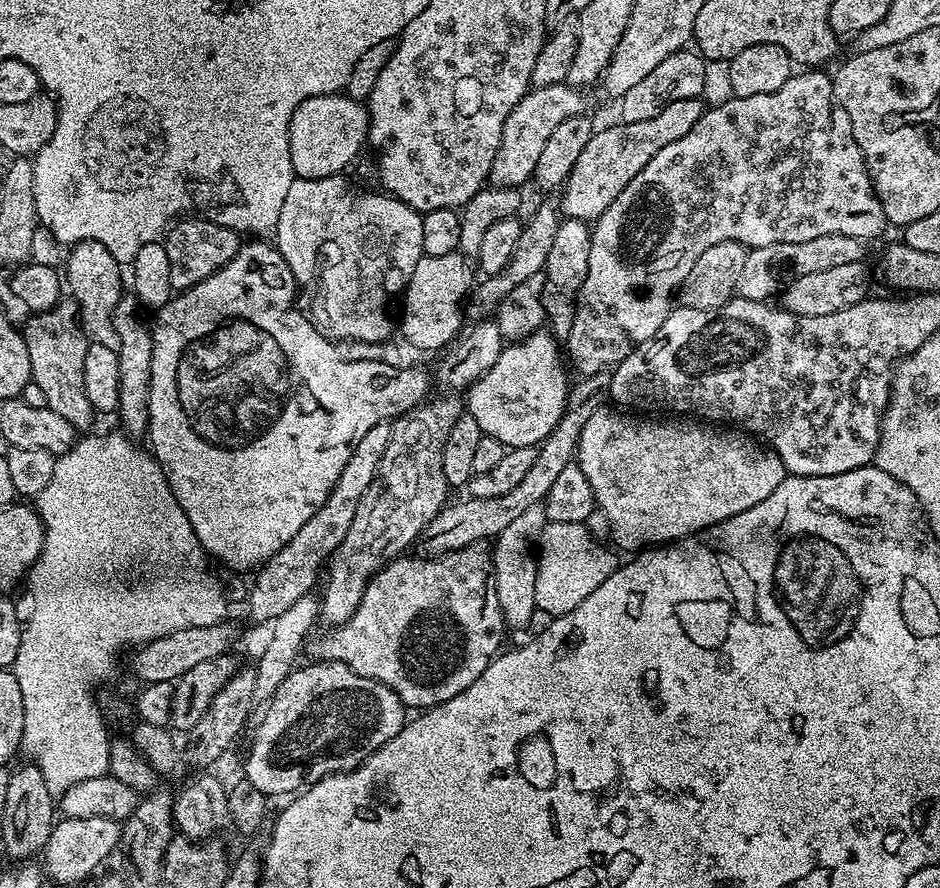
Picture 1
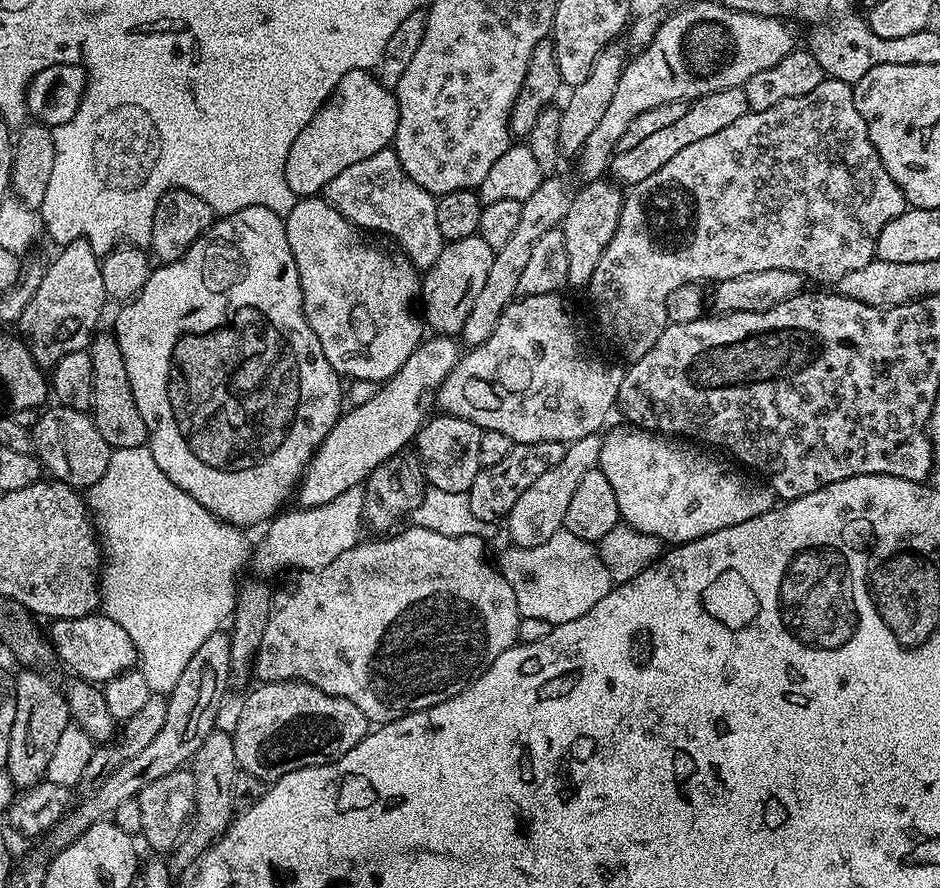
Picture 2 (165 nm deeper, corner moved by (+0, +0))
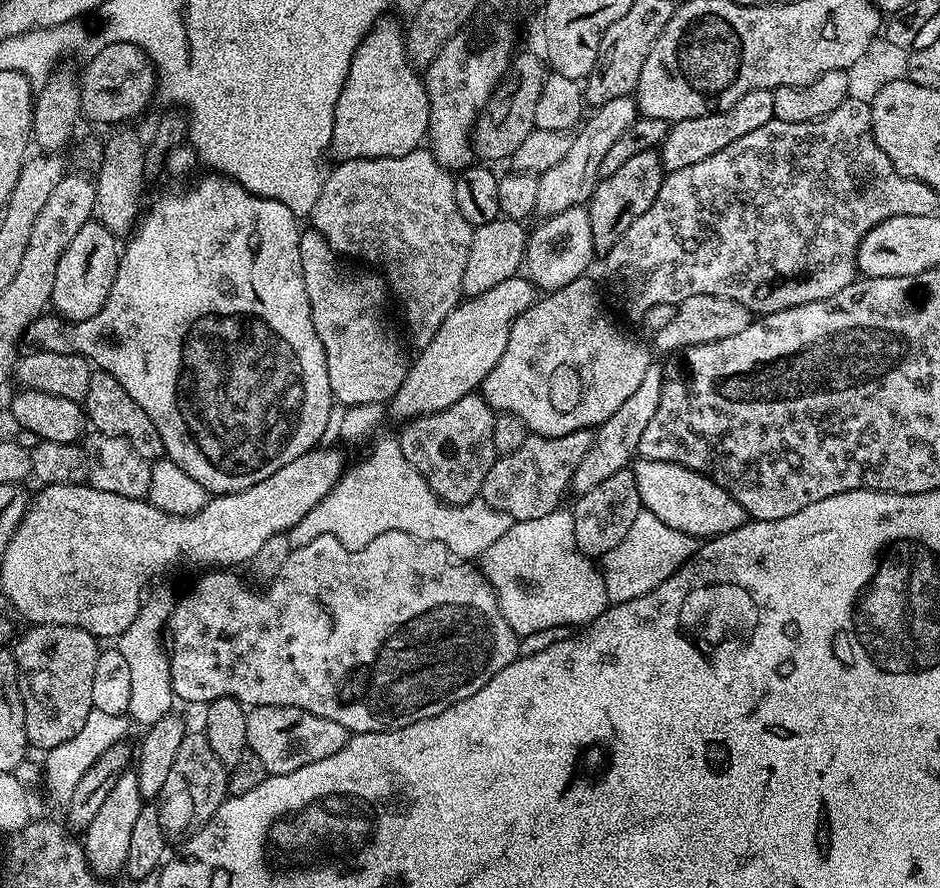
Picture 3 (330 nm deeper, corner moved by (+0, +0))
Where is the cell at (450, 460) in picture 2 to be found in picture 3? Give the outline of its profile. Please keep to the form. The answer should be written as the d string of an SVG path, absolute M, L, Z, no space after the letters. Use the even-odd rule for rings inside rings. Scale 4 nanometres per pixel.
M483 395L463 396L446 410L407 421L398 433L400 449L406 454L406 462L426 478L439 500L445 504L468 504L479 497L482 482L486 482L486 474L490 474L498 455L494 446L496 417Z

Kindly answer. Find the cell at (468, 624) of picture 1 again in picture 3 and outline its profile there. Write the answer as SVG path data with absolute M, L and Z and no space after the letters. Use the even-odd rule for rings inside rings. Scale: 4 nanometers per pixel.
M387 532L378 534L374 542L362 546L362 550L350 550L338 542L330 534L322 534L314 538L314 542L306 542L306 546L293 548L290 558L282 565L282 570L267 585L259 596L252 588L247 588L232 570L208 570L192 584L192 589L181 600L175 601L171 616L166 625L168 677L172 683L172 694L177 701L185 700L188 704L206 706L218 698L234 697L239 704L249 709L258 706L294 706L302 710L310 710L310 714L318 714L318 718L330 718L330 722L338 722L349 734L358 732L389 732L402 726L410 726L414 722L422 722L422 718L434 718L434 714L442 714L446 706L454 706L454 702L462 702L462 698L470 698L498 670L510 666L518 655L516 631L506 622L500 609L500 600L496 591L483 571L475 563L455 556L442 542L420 540L405 532Z

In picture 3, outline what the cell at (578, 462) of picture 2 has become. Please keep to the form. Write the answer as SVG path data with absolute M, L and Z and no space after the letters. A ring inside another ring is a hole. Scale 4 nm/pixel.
M653 366L646 370L646 378L642 378L638 390L618 406L618 411L606 422L595 429L590 450L586 450L586 458L578 466L578 470L572 475L571 491L576 494L594 490L599 483L606 478L613 477L617 472L627 469L638 456L638 438L642 438L642 430L654 418L654 410L660 401L660 391L664 385L665 373L659 372L659 367Z

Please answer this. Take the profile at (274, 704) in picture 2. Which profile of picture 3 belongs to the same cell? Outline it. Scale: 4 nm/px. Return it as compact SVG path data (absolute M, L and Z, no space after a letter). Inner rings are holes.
M258 706L249 711L246 722L248 751L258 754L270 776L290 774L302 766L310 766L310 762L338 754L338 750L346 746L349 735L347 730L338 726L338 722L318 718L318 714L294 706Z

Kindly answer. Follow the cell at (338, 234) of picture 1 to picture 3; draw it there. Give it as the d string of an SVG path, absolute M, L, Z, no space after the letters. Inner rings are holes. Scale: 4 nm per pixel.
M315 230L301 231L300 253L302 278L306 282L306 298L310 298L314 330L326 354L326 374L330 374L333 401L340 406L384 404L391 401L392 395L406 378L410 360L409 357L404 357L404 348L400 345L395 330L388 325L388 316L383 308L385 289L382 287L381 277L371 271L351 272L350 269L343 268L340 265L341 257L326 242L326 238L322 238L322 234Z

